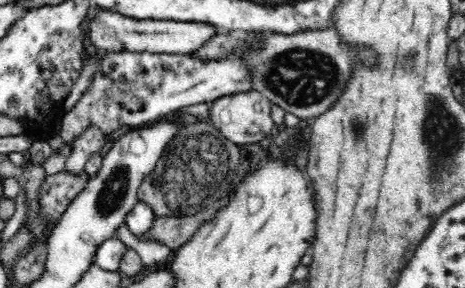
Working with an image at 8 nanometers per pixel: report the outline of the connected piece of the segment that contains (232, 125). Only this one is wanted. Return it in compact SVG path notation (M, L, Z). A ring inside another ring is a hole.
M257 89L222 96L211 103L210 122L223 133L225 138L236 145L259 142L262 138L267 137L267 134L276 125L271 115L271 103Z

